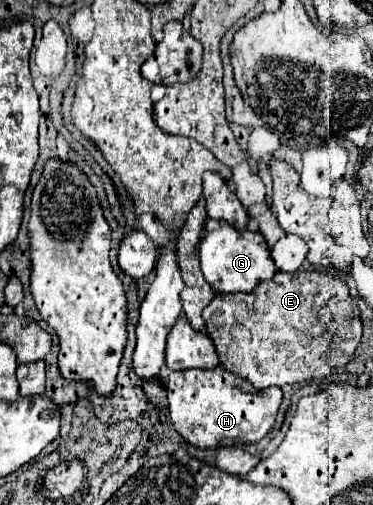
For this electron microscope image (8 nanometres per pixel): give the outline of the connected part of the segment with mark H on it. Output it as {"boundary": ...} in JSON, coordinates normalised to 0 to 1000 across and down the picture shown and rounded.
{"boundary":[[[598,725],[571,733],[496,733],[448,745],[458,836],[480,863],[528,887],[662,883],[694,875],[732,844],[759,776],[716,768],[678,776],[673,760],[609,737]]]}

